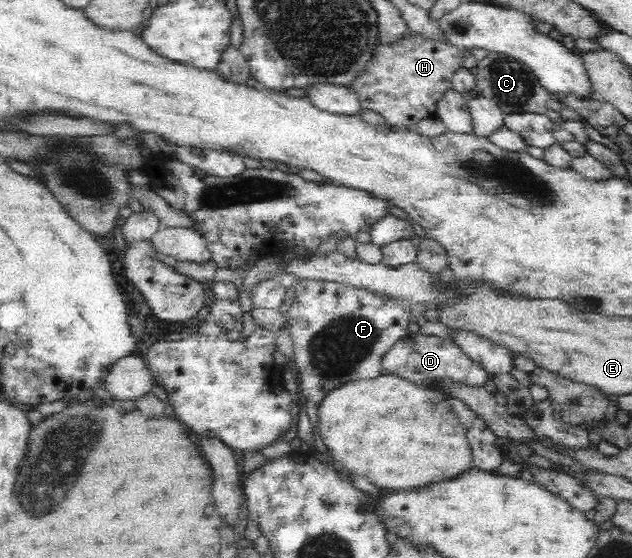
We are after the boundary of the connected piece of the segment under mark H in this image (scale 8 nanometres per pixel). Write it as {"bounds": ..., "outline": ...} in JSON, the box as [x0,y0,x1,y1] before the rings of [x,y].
{"bounds":[347,29,466,128],"outline":[[[408,29],[392,43],[381,42],[381,45],[375,48],[375,54],[365,66],[365,70],[357,74],[347,87],[356,94],[361,109],[381,114],[388,125],[408,128],[426,117],[435,115],[437,102],[452,89],[453,76],[464,68],[465,56],[466,50],[453,46],[444,38],[429,38]]]}

